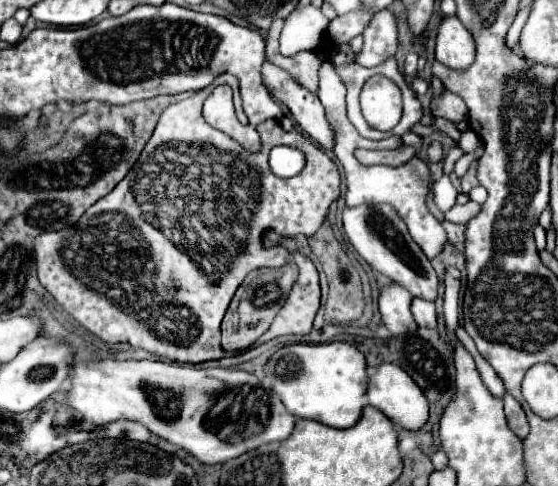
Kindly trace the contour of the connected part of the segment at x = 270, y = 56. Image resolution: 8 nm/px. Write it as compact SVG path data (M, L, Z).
M275 21L273 29L267 33L267 61L281 67L283 71L287 71L299 85L303 85L313 95L317 95L319 69L321 69L323 61L315 53L297 53L295 57L283 57L277 47L281 25L283 25L283 21Z

